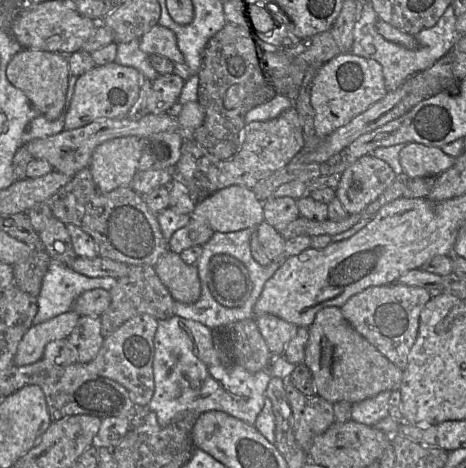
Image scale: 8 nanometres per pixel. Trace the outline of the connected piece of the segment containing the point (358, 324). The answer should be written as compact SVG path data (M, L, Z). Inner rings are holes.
M400 283L373 286L350 297L340 310L361 336L403 371L416 340L420 313L432 295L433 293L425 288Z

